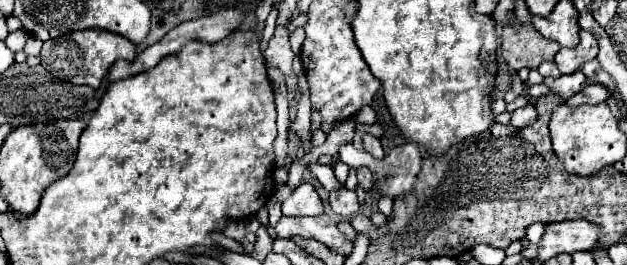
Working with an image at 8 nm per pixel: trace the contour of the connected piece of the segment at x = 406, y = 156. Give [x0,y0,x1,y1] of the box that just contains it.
[339,142,423,198]

